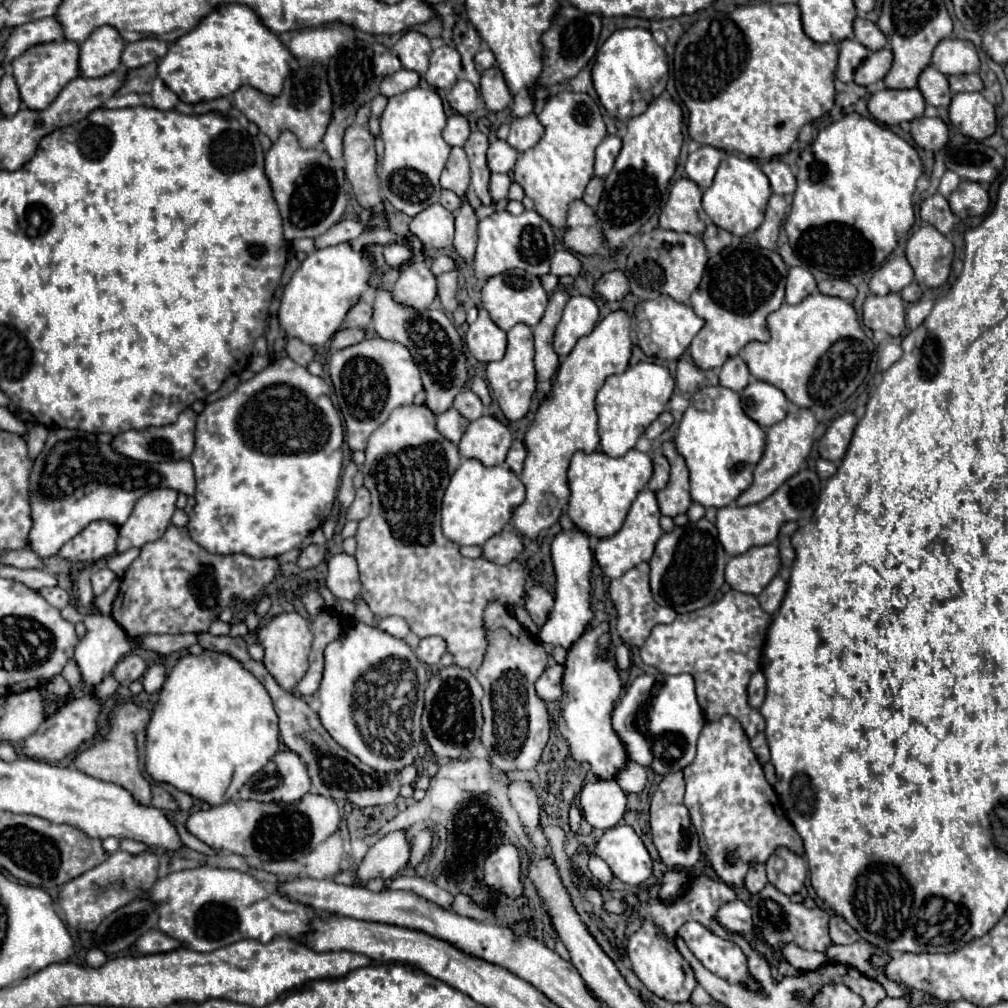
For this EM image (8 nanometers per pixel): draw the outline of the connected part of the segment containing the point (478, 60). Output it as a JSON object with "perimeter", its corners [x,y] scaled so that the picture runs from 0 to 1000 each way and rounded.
{"perimeter":[[[479,50],[479,52],[471,54],[471,67],[473,67],[473,71],[479,71],[479,69],[487,67],[489,62],[491,62],[491,56],[489,56],[487,50]]]}

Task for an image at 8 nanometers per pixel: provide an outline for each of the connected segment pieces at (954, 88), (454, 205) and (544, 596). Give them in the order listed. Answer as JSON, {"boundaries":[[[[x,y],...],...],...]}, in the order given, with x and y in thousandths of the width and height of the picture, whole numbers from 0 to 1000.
{"boundaries":[[[[963,71],[963,73],[951,73],[951,75],[943,75],[941,77],[941,85],[943,91],[967,91],[967,89],[975,89],[975,81],[971,77],[971,73]]],[[[439,188],[439,190],[438,190],[438,202],[439,202],[443,208],[451,210],[451,208],[457,204],[457,196],[451,194],[451,190],[443,190],[443,188]]],[[[531,579],[521,591],[521,603],[523,603],[527,615],[533,621],[539,621],[549,603],[549,591],[537,579]]]]}

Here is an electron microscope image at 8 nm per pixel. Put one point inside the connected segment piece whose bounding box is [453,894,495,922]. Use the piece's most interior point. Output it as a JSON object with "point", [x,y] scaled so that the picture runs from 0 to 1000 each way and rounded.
{"point":[459,898]}

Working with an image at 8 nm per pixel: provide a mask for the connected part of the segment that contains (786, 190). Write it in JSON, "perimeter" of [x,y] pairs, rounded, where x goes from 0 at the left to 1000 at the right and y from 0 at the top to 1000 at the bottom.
{"perimeter":[[[767,157],[767,159],[759,161],[755,165],[755,169],[763,177],[765,188],[769,192],[787,192],[789,190],[789,175],[787,175],[785,167],[779,161]]]}

